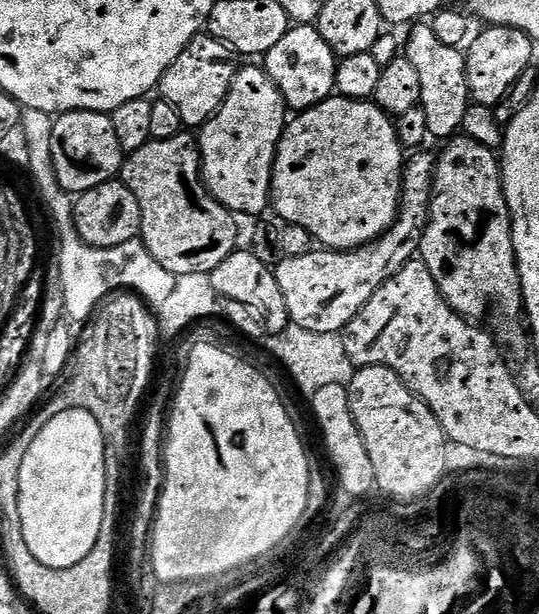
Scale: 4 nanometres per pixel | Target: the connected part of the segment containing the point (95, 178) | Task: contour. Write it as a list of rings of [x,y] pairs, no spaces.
[[[66,111],[56,116],[54,125],[54,165],[57,168],[58,181],[62,189],[70,193],[90,191],[122,174],[127,152],[119,139],[119,133],[113,124],[112,114],[103,111]]]

